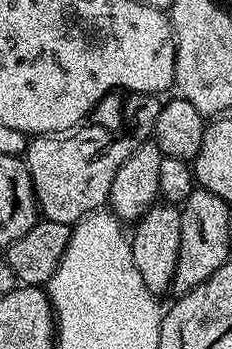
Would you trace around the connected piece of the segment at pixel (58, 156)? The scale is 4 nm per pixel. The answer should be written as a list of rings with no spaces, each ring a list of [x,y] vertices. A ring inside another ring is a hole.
[[[52,134],[31,137],[26,144],[24,161],[34,185],[34,196],[38,200],[41,217],[47,222],[69,225],[79,222],[83,216],[92,213],[93,210],[105,207],[110,196],[112,180],[116,180],[116,172],[120,164],[124,164],[122,156],[124,152],[106,152],[104,156],[102,154],[98,156],[98,152],[96,156],[86,156],[86,152],[66,152],[66,140],[52,140]]]

